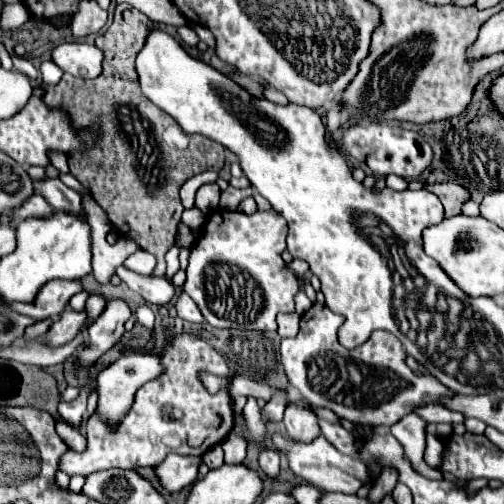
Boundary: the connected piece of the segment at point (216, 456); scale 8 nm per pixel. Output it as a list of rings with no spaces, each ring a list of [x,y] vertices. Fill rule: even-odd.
[[[221,445],[211,447],[211,449],[203,455],[203,461],[205,461],[205,465],[207,465],[209,469],[221,467],[221,465],[223,465],[223,449],[221,449]]]

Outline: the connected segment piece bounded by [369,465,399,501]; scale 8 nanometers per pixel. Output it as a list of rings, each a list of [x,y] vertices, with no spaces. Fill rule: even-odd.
[[[389,465],[383,467],[375,485],[373,485],[373,489],[371,489],[371,493],[369,493],[369,499],[371,501],[381,501],[387,493],[393,491],[393,487],[397,485],[397,479],[399,479],[399,475],[397,475],[395,467],[389,467]]]

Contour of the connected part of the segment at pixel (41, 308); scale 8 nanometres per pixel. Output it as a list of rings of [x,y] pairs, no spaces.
[[[47,281],[43,289],[39,289],[39,297],[31,305],[11,305],[17,313],[29,315],[35,321],[47,317],[59,317],[65,311],[71,295],[79,293],[83,285],[79,281]]]

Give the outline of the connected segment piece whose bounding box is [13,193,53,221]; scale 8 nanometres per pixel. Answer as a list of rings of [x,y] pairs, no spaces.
[[[33,193],[19,209],[15,209],[13,217],[15,217],[15,221],[23,221],[27,217],[43,217],[43,215],[47,217],[51,211],[53,211],[51,205],[47,205],[47,201],[43,197]]]

